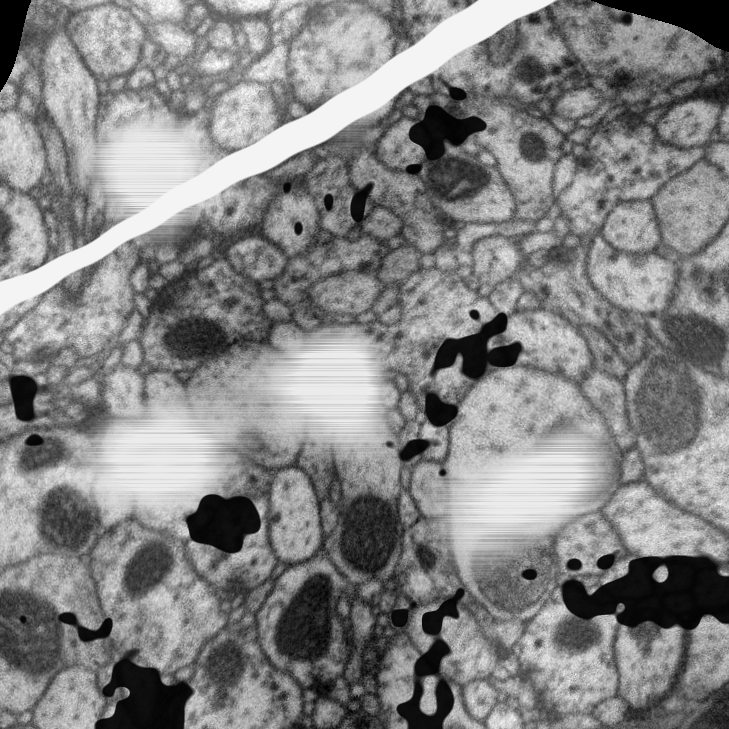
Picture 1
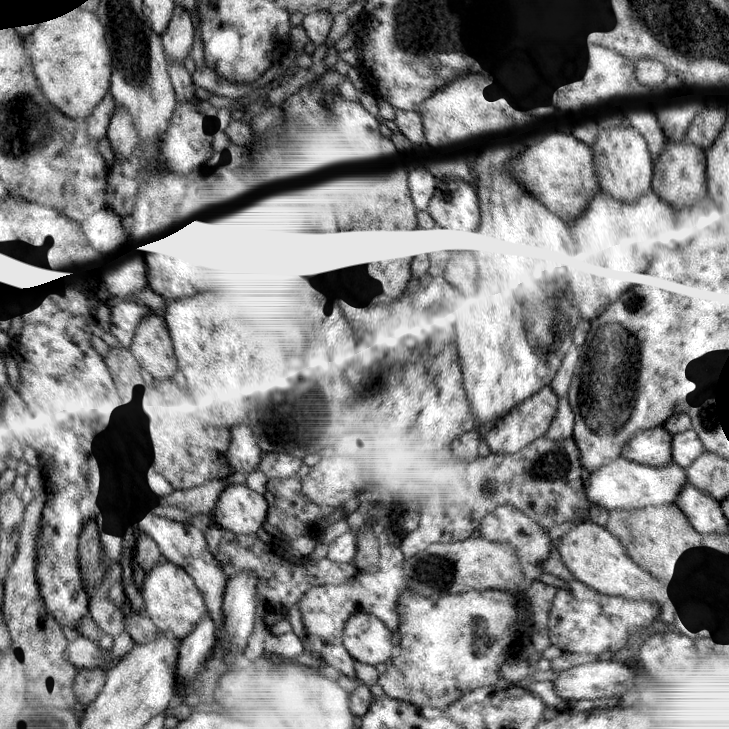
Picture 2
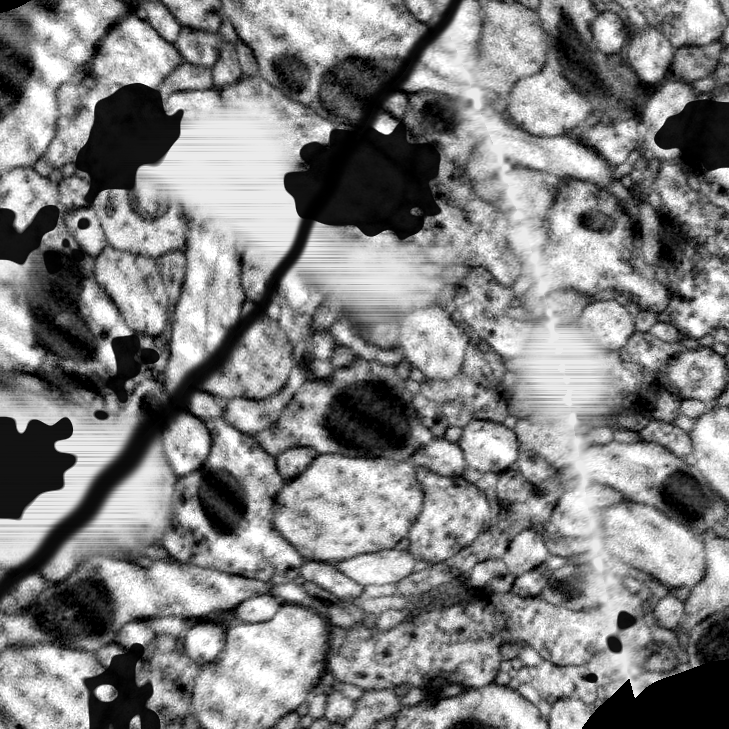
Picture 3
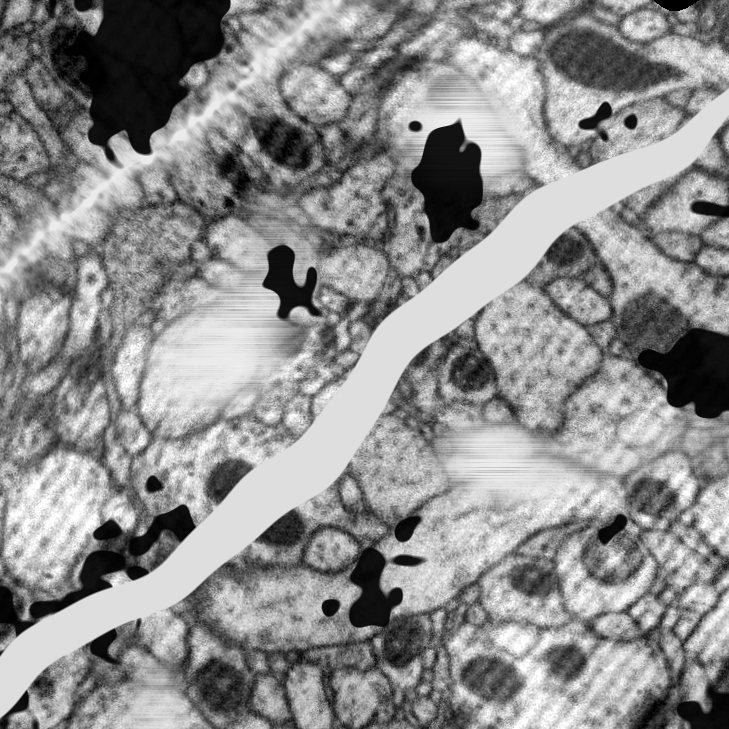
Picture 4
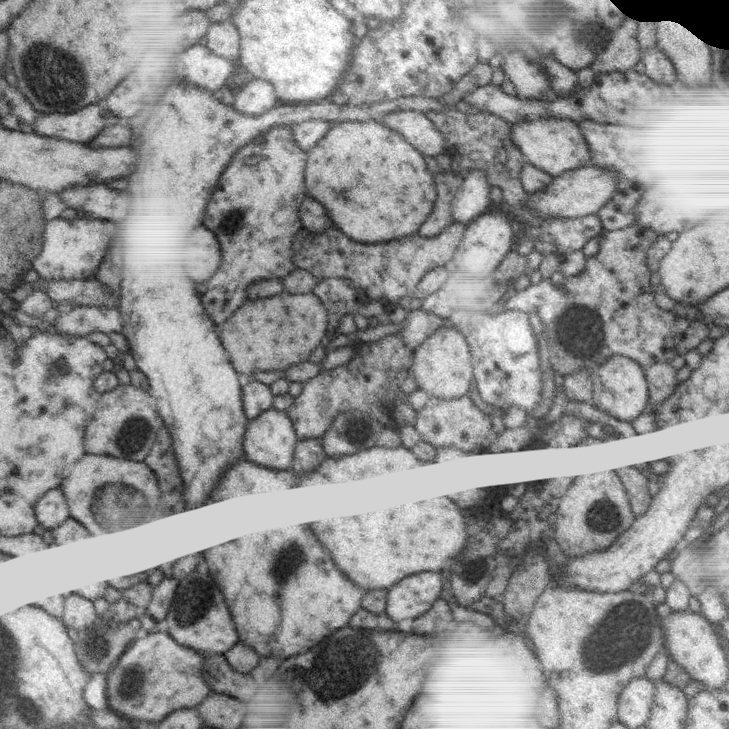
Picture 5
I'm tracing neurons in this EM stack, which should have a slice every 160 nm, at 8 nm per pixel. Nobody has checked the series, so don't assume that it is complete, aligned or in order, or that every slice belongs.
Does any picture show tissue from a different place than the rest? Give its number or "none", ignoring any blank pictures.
none

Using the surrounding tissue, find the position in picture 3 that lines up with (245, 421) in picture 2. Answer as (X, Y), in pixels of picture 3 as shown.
(391, 458)

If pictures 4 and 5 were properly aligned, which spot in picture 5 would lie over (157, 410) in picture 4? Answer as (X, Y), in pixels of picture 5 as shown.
(337, 147)

